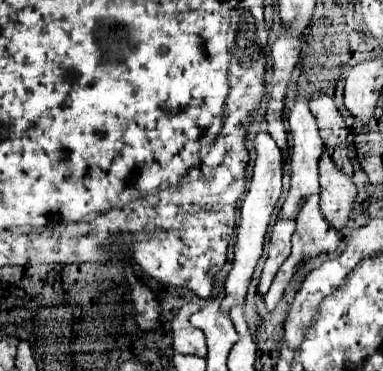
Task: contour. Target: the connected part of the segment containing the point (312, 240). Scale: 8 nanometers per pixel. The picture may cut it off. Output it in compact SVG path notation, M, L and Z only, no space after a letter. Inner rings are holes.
M316 194L316 196L308 196L308 200L302 204L302 208L300 208L300 212L298 212L298 216L296 216L296 232L294 232L294 236L292 236L292 254L290 254L290 256L286 258L286 262L280 266L280 270L278 270L278 274L276 274L276 278L274 278L274 282L272 282L270 290L268 290L268 294L266 294L266 298L264 298L268 310L274 310L274 306L276 306L278 300L282 298L284 288L288 286L292 274L296 272L296 268L300 266L302 260L312 258L312 256L320 254L320 252L334 252L334 250L338 248L338 242L340 242L340 236L338 236L336 228L332 228L332 224L328 224L328 220L324 220L324 216L322 216L322 212L320 212L320 196L318 196L318 194Z

